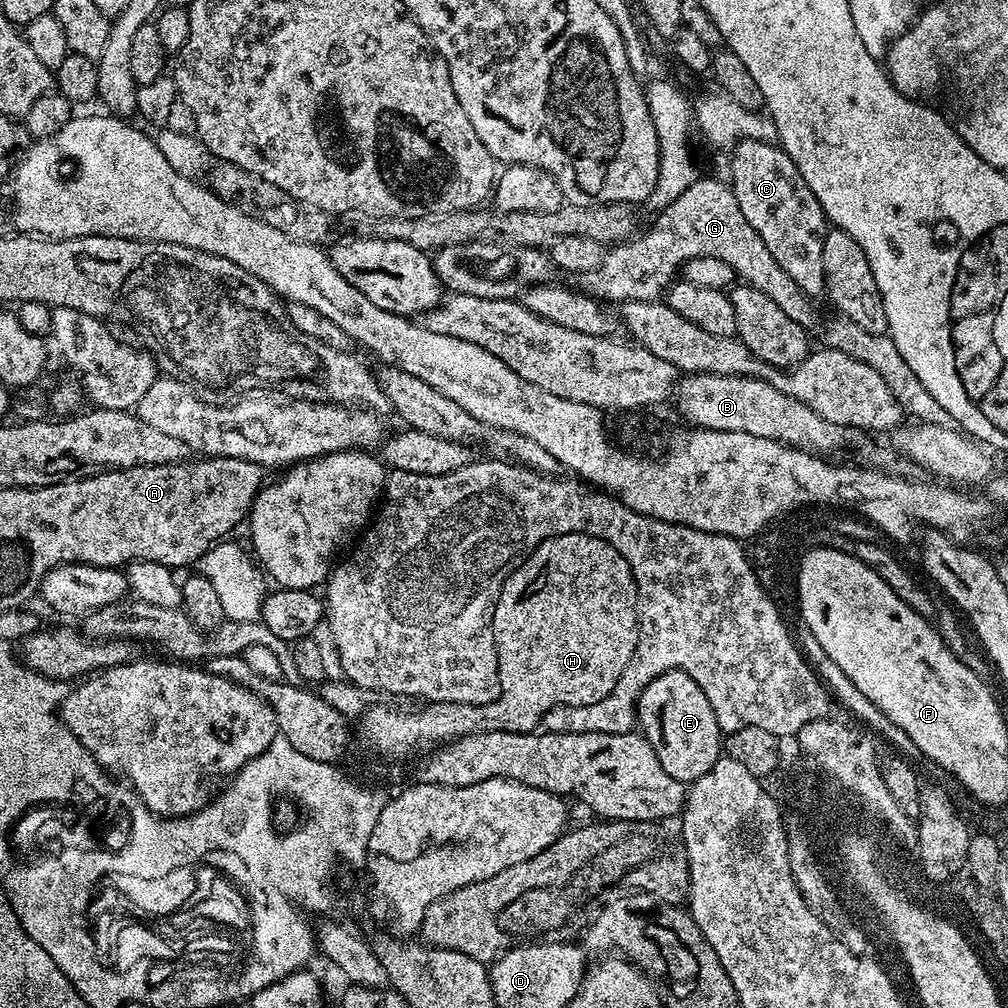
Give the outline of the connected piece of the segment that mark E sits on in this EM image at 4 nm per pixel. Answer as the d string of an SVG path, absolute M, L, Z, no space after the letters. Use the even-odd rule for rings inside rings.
M668 671L647 684L637 700L637 723L641 733L654 747L655 756L666 774L685 784L691 784L709 773L722 758L724 734L717 724L717 715L706 694L702 693L702 688L685 672Z

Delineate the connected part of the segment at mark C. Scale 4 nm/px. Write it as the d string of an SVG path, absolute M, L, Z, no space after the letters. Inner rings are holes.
M742 140L731 150L732 180L730 187L746 222L758 230L758 238L766 242L766 250L774 254L774 262L794 278L806 295L820 298L825 295L822 270L822 246L829 225L818 198L806 186L798 166L783 148L775 143Z

